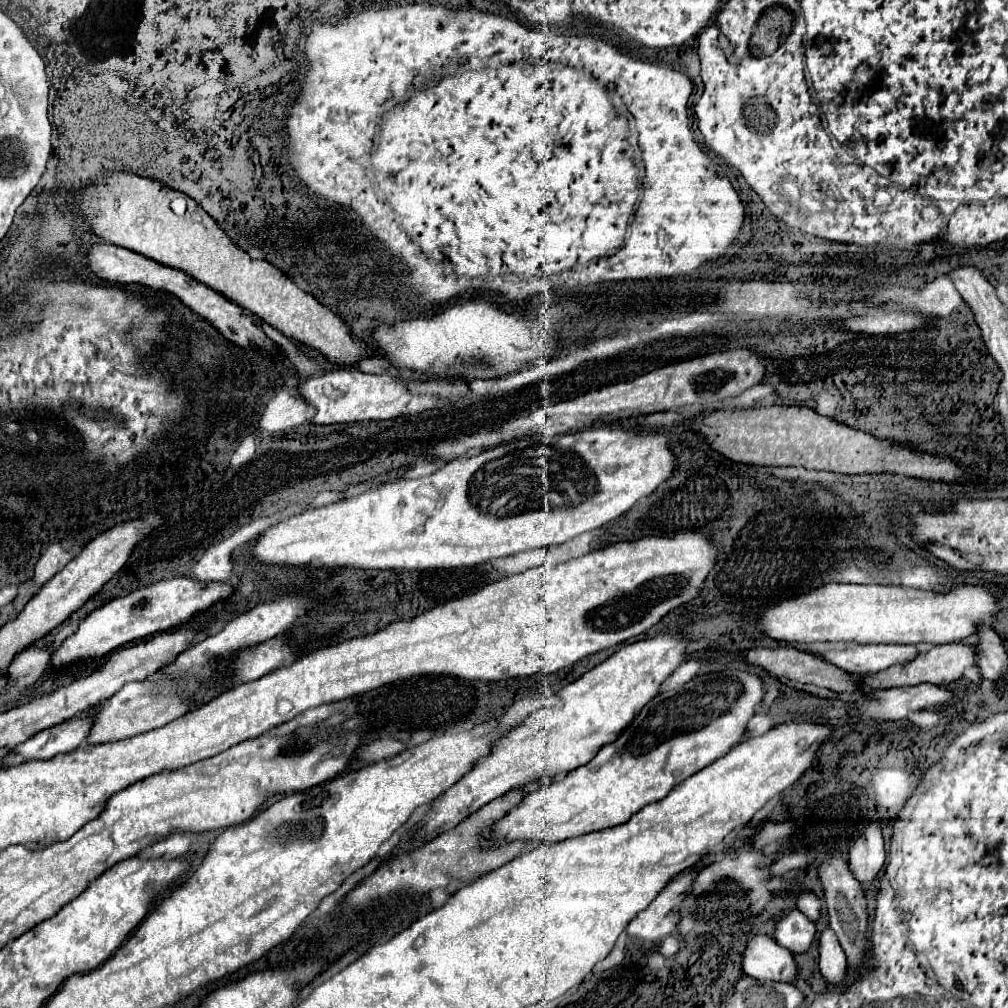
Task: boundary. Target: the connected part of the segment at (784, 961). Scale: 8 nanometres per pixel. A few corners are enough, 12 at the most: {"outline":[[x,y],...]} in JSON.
{"outline":[[763,934],[747,940],[741,970],[791,982],[793,954]]}

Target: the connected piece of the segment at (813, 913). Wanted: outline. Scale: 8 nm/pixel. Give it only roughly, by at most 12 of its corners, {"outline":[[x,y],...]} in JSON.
{"outline":[[809,890],[799,894],[797,908],[809,918],[819,918],[821,902]]}

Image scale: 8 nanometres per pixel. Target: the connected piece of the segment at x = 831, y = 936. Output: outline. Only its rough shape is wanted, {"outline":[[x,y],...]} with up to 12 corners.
{"outline":[[835,932],[819,936],[821,974],[831,984],[845,982],[845,954]]}

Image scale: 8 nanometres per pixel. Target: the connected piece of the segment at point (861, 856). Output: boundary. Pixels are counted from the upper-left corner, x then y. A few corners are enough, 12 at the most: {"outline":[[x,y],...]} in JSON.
{"outline":[[877,822],[867,824],[849,848],[859,882],[873,882],[885,864]]}

